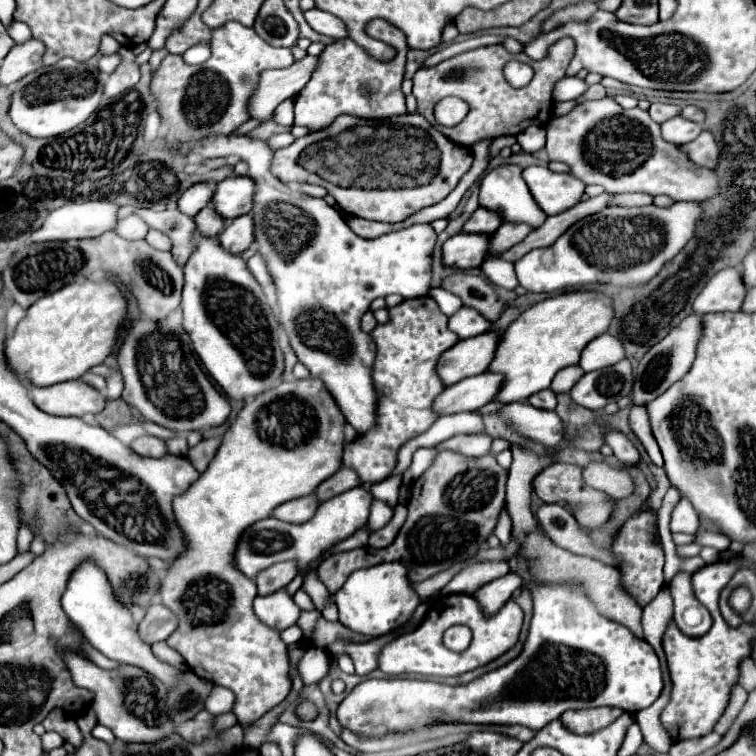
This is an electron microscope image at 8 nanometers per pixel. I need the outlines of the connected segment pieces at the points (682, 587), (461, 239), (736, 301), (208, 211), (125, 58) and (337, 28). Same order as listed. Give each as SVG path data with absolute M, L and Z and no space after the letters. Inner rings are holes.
M678 572L668 590L674 598L674 620L686 636L704 636L712 626L712 616L704 604L700 604L692 592L690 574Z
M460 232L442 244L442 264L458 270L478 268L484 262L486 248L488 248L488 236Z
M724 268L708 280L706 288L694 302L696 314L708 312L738 312L742 308L748 288L742 284L742 272L738 268Z
M202 208L198 216L194 216L196 232L202 232L202 236L218 236L218 232L224 228L224 220L210 208Z
M122 46L122 48L120 48L120 56L122 56L120 68L118 68L114 74L110 74L110 78L108 78L106 86L104 86L104 94L106 94L108 98L116 98L116 96L124 94L124 92L130 90L130 88L138 82L138 78L140 78L140 70L138 70L138 66L132 62L132 60L134 60L134 52L132 52L130 48Z
M312 8L308 12L304 12L304 18L306 22L320 34L324 36L330 36L334 40L340 40L340 38L346 38L346 28L342 24L342 20L338 20L336 16L328 14L328 12L322 12L318 8Z

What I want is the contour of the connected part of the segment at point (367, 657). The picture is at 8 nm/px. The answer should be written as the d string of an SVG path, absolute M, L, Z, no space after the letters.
M380 636L372 642L366 642L366 644L352 644L352 642L336 642L332 646L328 646L328 652L334 654L334 656L340 656L340 654L348 654L352 656L354 660L354 668L356 668L356 674L370 674L372 670L376 670L378 666L378 652L384 644L388 644L392 638L390 636Z

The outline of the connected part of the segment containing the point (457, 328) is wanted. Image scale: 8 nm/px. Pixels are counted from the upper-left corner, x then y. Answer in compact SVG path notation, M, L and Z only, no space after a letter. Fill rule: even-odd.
M462 306L448 322L448 328L452 332L456 332L460 338L472 338L478 334L488 332L490 328L490 320L486 320L482 314L474 312L474 308L466 308Z

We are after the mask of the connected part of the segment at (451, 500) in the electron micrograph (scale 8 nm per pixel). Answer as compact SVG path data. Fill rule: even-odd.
M440 452L432 466L412 482L408 518L400 528L396 540L382 550L364 546L358 550L346 550L328 556L318 566L320 580L330 592L336 592L354 570L370 568L378 562L398 560L408 568L410 582L420 582L448 568L456 560L474 556L474 552L496 526L496 518L504 506L506 478L508 472L500 468L496 458L490 454L468 458L454 452Z

